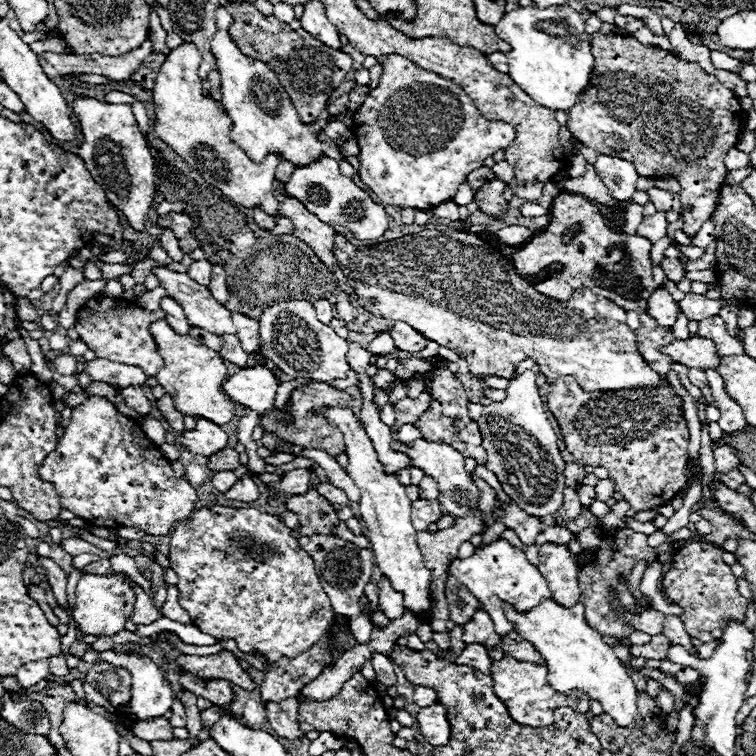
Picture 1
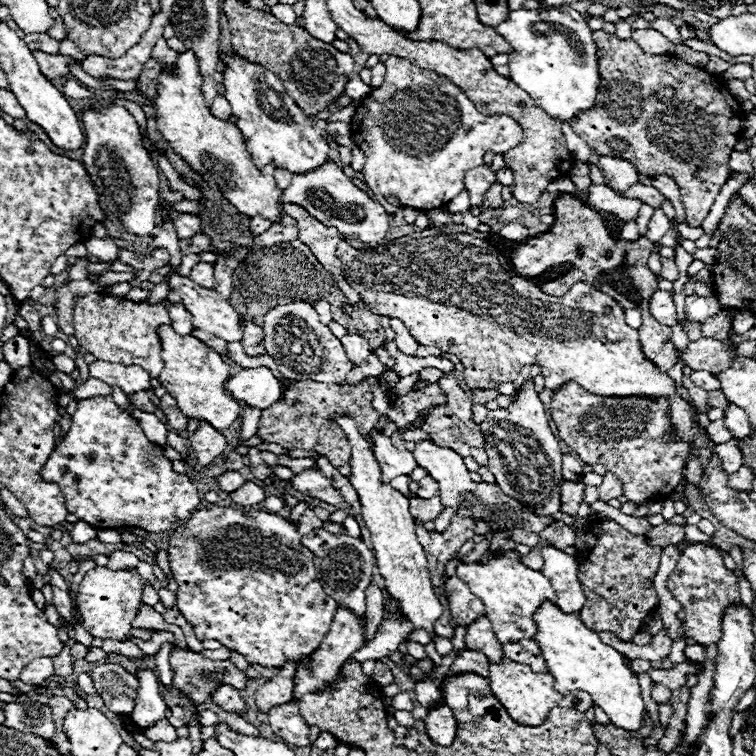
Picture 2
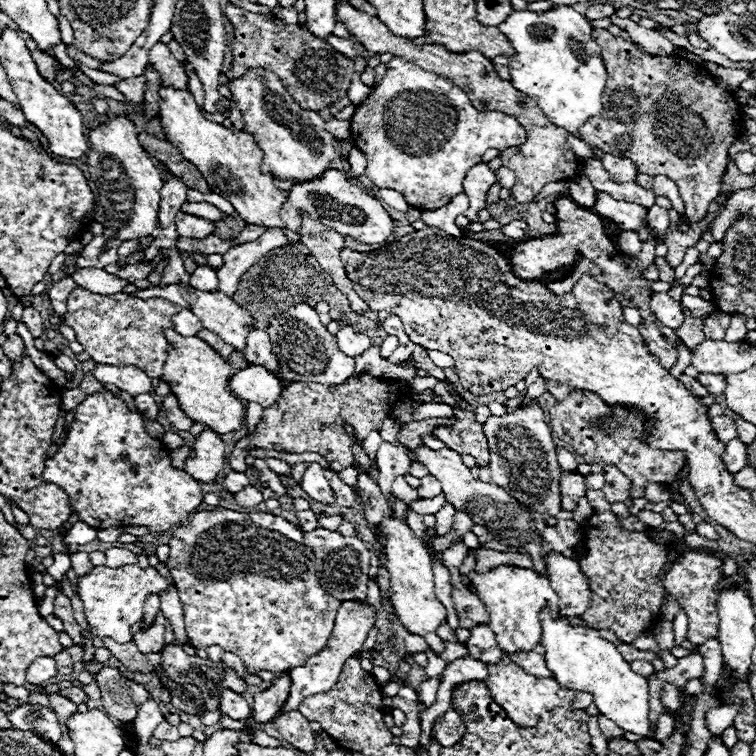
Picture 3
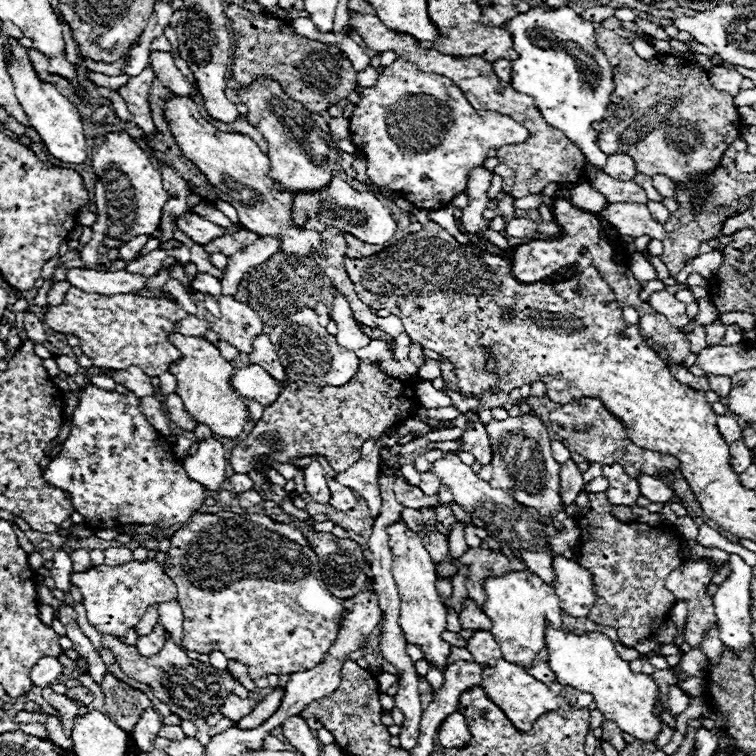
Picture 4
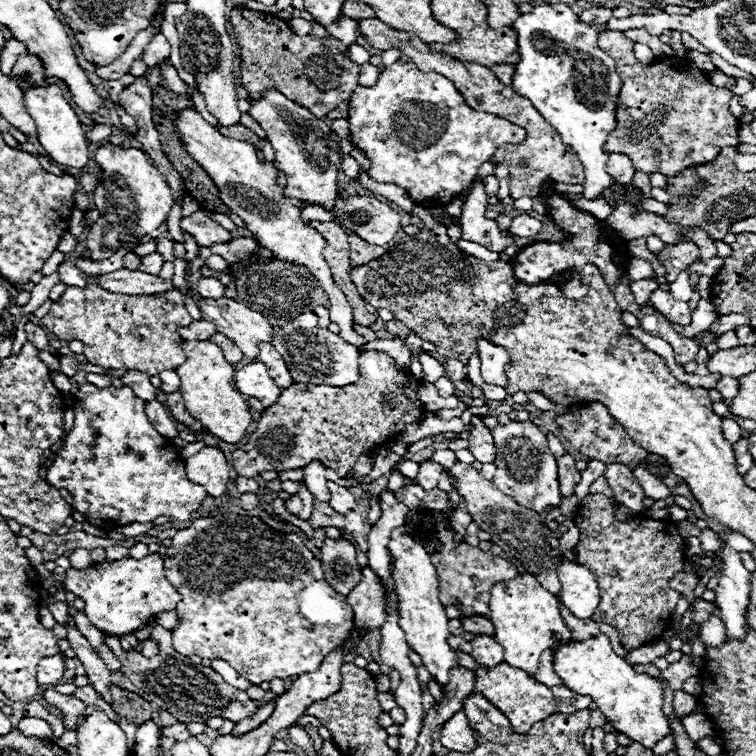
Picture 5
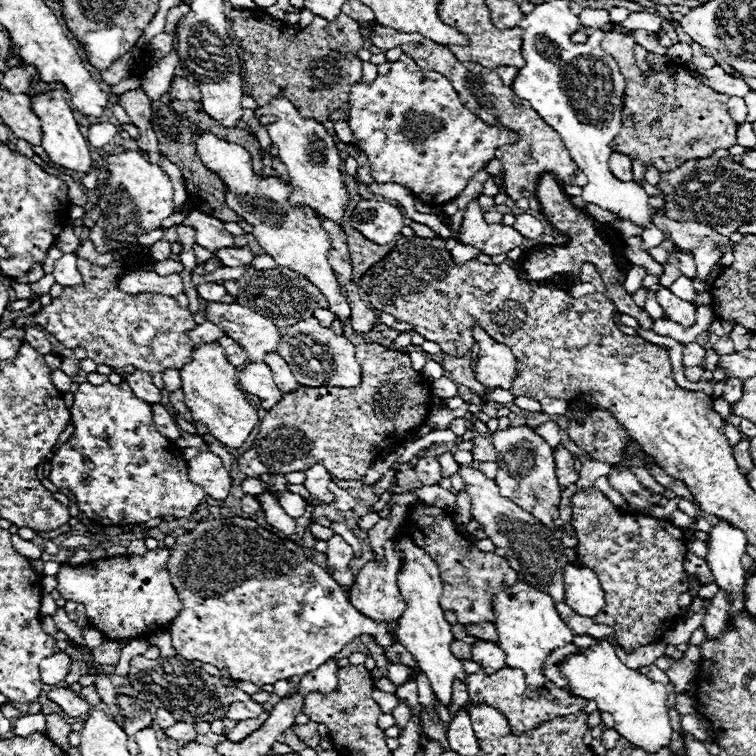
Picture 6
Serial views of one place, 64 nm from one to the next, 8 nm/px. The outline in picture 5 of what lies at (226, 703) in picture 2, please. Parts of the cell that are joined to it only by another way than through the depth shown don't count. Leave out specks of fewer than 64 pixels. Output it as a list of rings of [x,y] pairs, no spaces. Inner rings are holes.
[[[230,700],[228,706],[224,708],[224,718],[232,720],[232,722],[240,722],[246,716],[252,716],[256,712],[256,702],[248,700],[248,702],[238,702],[238,700]]]

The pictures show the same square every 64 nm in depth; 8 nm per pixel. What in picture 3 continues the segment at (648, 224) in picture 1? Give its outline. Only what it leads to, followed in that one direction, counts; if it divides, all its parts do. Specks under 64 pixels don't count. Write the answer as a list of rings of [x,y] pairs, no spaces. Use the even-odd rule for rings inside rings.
[[[652,206],[650,212],[648,212],[648,222],[650,222],[650,226],[658,232],[656,240],[658,240],[658,238],[664,238],[666,230],[668,230],[668,226],[670,226],[668,212],[666,212],[664,208],[660,208],[660,206]]]

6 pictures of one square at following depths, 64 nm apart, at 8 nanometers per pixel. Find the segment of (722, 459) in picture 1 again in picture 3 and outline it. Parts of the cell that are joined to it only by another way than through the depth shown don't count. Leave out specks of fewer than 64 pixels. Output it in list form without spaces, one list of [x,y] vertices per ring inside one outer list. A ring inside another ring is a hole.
[[[734,438],[726,444],[724,464],[726,464],[726,470],[732,474],[740,472],[746,466],[746,446],[738,438]]]

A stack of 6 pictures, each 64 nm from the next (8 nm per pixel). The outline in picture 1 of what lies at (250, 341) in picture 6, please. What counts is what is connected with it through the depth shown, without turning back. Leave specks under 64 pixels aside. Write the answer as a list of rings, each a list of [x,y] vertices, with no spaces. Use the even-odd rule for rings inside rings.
[[[166,266],[152,268],[152,274],[158,276],[160,286],[168,292],[168,296],[184,308],[184,314],[188,316],[188,322],[192,326],[216,332],[218,336],[224,332],[236,334],[230,310],[210,298],[210,290],[206,286],[194,282],[188,274],[178,274],[174,270],[168,270]]]

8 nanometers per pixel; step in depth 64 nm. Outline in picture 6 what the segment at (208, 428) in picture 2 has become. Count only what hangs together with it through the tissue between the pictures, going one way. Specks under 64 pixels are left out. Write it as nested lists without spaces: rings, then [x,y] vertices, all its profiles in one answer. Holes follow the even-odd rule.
[[[200,452],[196,458],[188,460],[188,476],[214,500],[224,500],[230,492],[230,474],[224,462],[212,452]]]

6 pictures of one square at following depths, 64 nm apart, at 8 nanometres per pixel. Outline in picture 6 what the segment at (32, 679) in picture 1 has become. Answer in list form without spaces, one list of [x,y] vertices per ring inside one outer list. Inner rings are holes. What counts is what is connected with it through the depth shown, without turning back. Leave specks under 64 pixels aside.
[[[56,652],[50,658],[44,658],[40,662],[40,680],[50,686],[62,682],[70,670],[70,664],[72,664],[72,658],[64,652]]]

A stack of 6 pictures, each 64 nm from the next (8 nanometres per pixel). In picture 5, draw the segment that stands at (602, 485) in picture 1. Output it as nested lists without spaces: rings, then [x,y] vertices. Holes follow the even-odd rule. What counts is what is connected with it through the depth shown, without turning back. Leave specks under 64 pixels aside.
[[[608,464],[604,476],[606,476],[618,504],[622,504],[634,512],[642,512],[642,510],[646,512],[648,510],[642,504],[642,500],[646,498],[644,490],[638,484],[638,480],[634,478],[630,468],[626,468],[624,464]]]

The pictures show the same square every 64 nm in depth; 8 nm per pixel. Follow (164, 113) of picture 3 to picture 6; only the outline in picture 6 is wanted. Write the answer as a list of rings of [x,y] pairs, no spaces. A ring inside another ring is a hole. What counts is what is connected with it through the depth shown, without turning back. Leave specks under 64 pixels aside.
[[[200,132],[196,138],[196,154],[200,156],[202,164],[206,164],[212,172],[216,172],[224,186],[226,186],[226,204],[242,216],[246,222],[254,226],[254,236],[258,244],[264,248],[266,254],[270,254],[278,266],[286,266],[294,272],[304,274],[310,282],[314,282],[320,292],[326,296],[330,304],[330,312],[340,320],[350,320],[350,306],[346,296],[342,294],[342,288],[332,272],[332,266],[328,264],[328,250],[330,240],[326,231],[321,227],[323,217],[311,208],[302,208],[288,204],[290,186],[284,184],[276,176],[258,176],[252,170],[252,156],[250,152],[240,146],[226,140],[220,140],[218,136],[212,136],[212,132]]]

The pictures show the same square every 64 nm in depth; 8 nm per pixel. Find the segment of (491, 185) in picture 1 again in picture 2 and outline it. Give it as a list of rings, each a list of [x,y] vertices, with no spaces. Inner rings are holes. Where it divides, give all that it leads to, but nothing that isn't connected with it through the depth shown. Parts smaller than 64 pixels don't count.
[[[492,184],[492,188],[488,188],[488,192],[484,194],[484,200],[482,200],[482,208],[502,208],[504,206],[504,200],[502,200],[502,184]]]

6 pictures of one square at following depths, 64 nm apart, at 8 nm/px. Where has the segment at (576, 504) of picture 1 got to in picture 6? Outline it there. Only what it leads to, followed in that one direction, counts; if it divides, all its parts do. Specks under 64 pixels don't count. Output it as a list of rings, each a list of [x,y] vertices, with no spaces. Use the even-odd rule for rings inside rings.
[[[560,446],[554,452],[554,460],[556,460],[556,474],[558,474],[558,480],[560,480],[560,488],[566,490],[568,486],[576,484],[578,472],[574,470],[574,456],[566,448]]]

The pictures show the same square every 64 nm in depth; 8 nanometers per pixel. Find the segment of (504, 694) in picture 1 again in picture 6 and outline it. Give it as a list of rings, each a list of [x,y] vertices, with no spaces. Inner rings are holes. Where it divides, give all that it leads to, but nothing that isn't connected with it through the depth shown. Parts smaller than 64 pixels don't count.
[[[500,668],[500,672],[494,672],[494,674],[484,674],[482,670],[478,670],[476,674],[470,674],[466,678],[466,684],[468,684],[468,694],[470,694],[470,702],[484,702],[496,710],[500,710],[508,722],[510,722],[510,730],[516,734],[516,736],[522,736],[524,732],[536,728],[538,724],[546,722],[546,720],[552,720],[554,716],[568,716],[568,714],[576,714],[580,710],[584,710],[586,702],[584,698],[576,698],[572,696],[568,690],[560,690],[560,688],[544,688],[544,696],[540,698],[530,698],[526,696],[526,678],[524,678],[524,672],[520,672],[518,668]]]

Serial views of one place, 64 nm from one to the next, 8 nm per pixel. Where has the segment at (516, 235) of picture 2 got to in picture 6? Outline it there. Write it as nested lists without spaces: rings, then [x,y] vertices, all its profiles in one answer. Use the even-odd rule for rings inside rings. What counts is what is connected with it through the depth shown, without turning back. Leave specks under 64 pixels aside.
[[[518,214],[512,228],[516,228],[524,238],[532,238],[532,240],[542,236],[542,232],[544,232],[542,222],[530,214]]]

